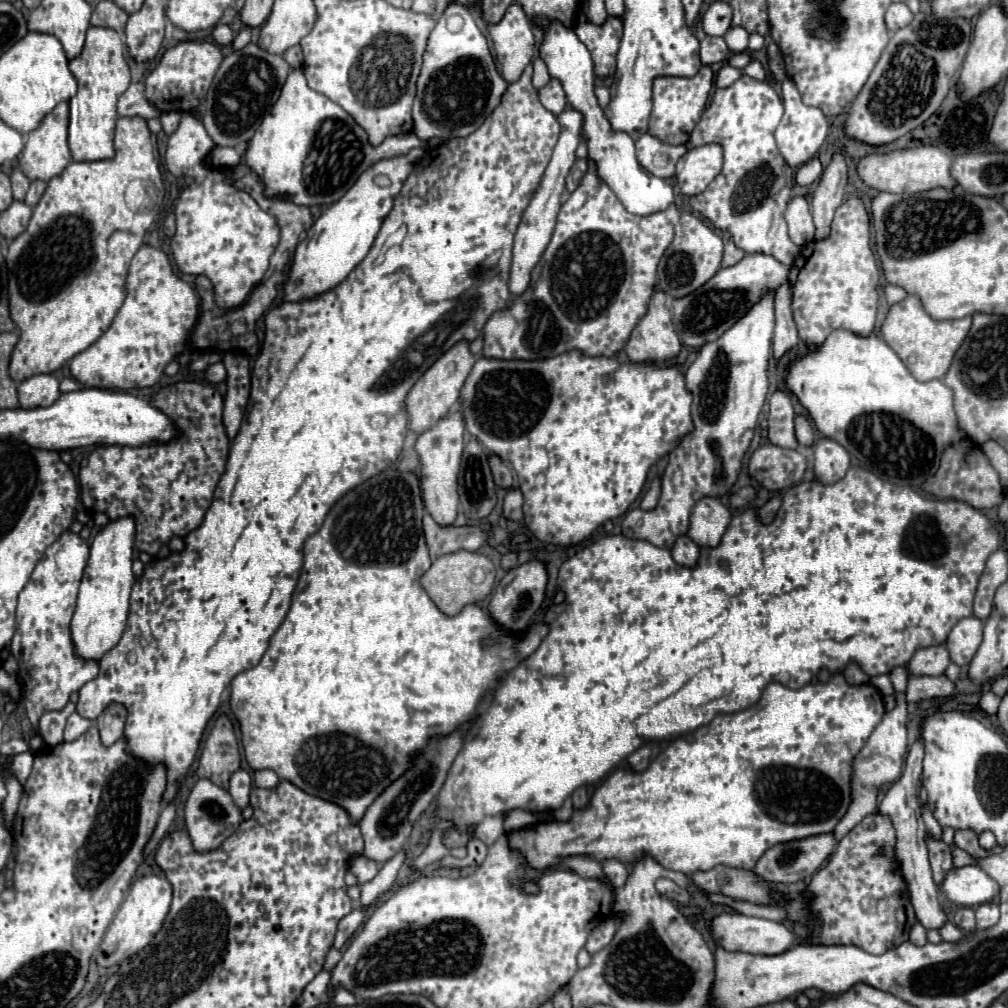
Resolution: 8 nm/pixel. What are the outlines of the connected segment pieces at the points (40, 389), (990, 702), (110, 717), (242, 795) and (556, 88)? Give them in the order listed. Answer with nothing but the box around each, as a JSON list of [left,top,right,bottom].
[[18,374,60,408],[980,692,1000,714],[96,704,126,746],[228,770,252,810],[540,78,566,114]]

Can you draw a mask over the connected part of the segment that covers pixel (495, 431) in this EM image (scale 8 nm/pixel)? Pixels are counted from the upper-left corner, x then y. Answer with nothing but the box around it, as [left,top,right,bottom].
[462,348,694,546]

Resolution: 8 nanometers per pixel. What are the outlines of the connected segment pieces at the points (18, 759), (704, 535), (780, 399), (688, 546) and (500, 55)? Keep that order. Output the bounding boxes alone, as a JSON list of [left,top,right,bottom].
[[10,752,34,784],[688,498,730,546],[768,390,798,448],[670,536,700,568],[486,4,536,82]]

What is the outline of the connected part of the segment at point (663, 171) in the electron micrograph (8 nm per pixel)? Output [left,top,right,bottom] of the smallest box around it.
[636,134,688,178]

